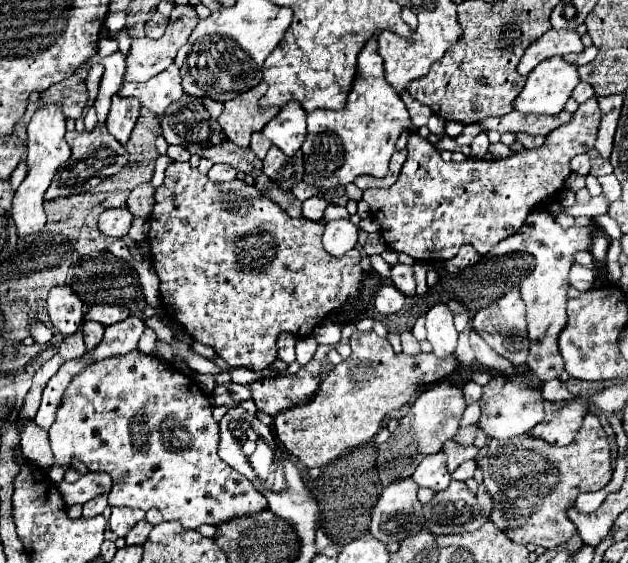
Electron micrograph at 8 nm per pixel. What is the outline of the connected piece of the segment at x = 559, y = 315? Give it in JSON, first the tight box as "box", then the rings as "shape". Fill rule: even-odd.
{"box":[487,209,591,381],"shape":[[[535,209],[525,223],[513,235],[499,241],[487,255],[507,255],[507,253],[527,252],[531,253],[537,261],[537,267],[533,273],[527,275],[521,283],[521,299],[527,305],[527,331],[529,331],[529,355],[525,365],[529,371],[541,379],[549,381],[559,377],[563,371],[563,359],[559,355],[555,339],[559,337],[561,329],[567,323],[565,303],[567,303],[567,275],[573,265],[573,255],[577,251],[589,251],[591,247],[591,235],[587,227],[569,227],[561,229],[549,211]],[[565,275],[565,277],[563,277]],[[555,291],[555,293],[553,293]]]}

